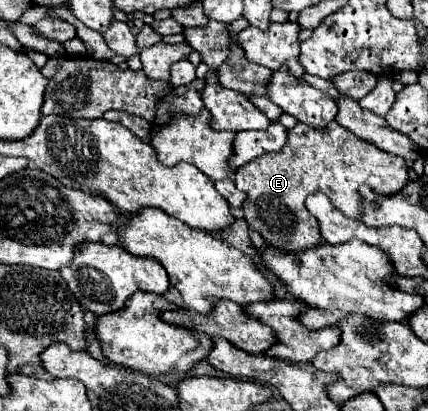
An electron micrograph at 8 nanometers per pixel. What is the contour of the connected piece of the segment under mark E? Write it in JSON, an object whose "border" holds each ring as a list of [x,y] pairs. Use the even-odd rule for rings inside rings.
{"border":[[[330,122],[324,130],[296,124],[288,130],[288,140],[282,150],[262,154],[240,166],[234,174],[236,188],[246,192],[242,206],[244,220],[250,228],[256,228],[266,242],[282,246],[282,250],[298,250],[298,246],[316,246],[322,242],[316,218],[312,218],[304,206],[308,194],[324,192],[342,214],[358,218],[362,204],[358,188],[362,184],[374,186],[380,194],[396,194],[406,182],[408,166],[402,158],[354,136],[338,122]]]}

